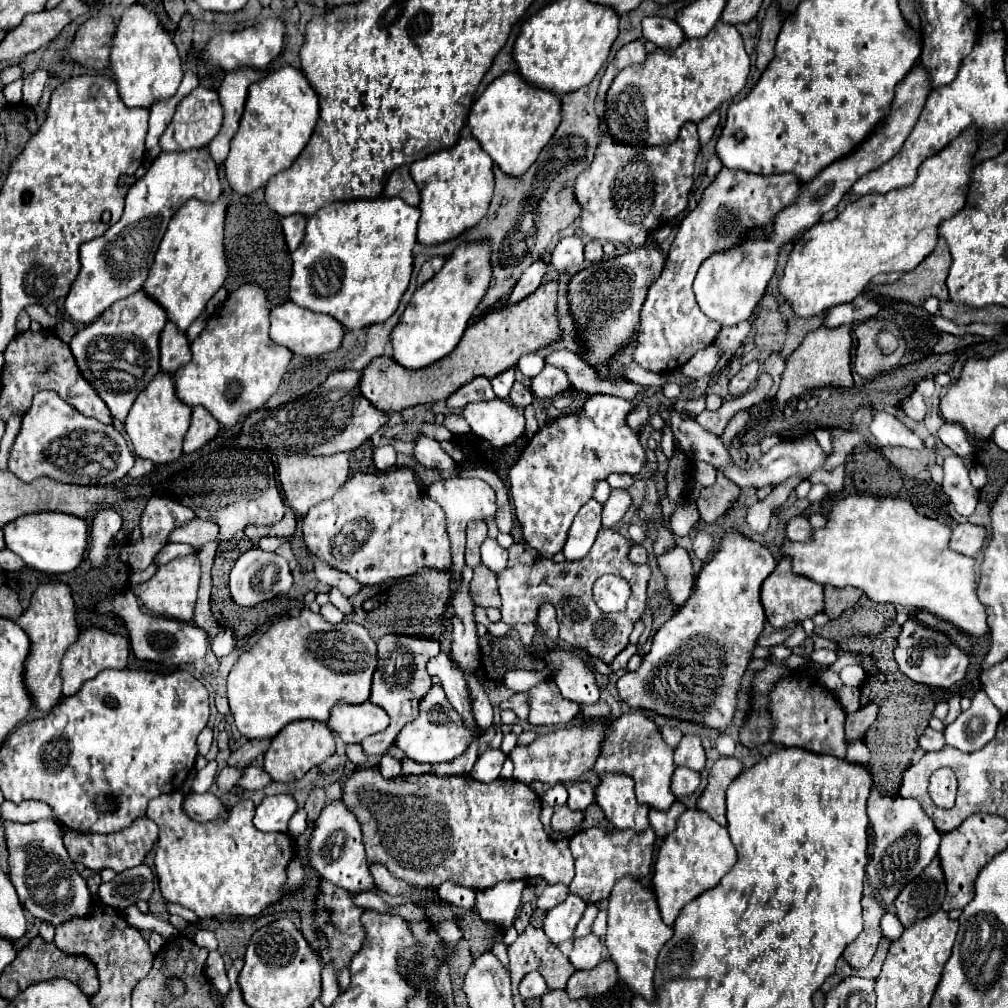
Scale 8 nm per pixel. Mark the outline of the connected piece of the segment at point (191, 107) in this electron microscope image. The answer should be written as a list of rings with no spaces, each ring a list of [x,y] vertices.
[[[198,86],[180,100],[172,122],[160,136],[160,148],[162,148],[162,152],[200,150],[200,148],[208,146],[208,142],[220,132],[220,126],[222,126],[222,106],[216,98],[216,92],[208,90],[204,86]]]

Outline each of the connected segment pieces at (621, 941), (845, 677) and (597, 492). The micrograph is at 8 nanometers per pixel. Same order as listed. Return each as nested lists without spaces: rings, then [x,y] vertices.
[[[622,878],[622,882],[614,886],[608,898],[608,932],[604,936],[604,944],[624,984],[634,994],[646,998],[648,1002],[656,998],[656,988],[654,988],[656,958],[670,936],[672,936],[672,928],[662,922],[652,890],[642,886],[634,878]]]
[[[850,664],[850,666],[844,666],[840,670],[840,680],[846,684],[846,686],[860,686],[860,682],[864,680],[864,670],[858,666],[858,664]]]
[[[598,480],[596,482],[596,486],[594,486],[594,500],[598,500],[600,504],[604,504],[606,500],[608,500],[608,496],[610,496],[610,486],[608,486],[608,482],[606,480]]]

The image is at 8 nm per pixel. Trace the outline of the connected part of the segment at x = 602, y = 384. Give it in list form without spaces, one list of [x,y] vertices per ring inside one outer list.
[[[554,350],[552,354],[548,354],[544,358],[544,362],[564,370],[572,387],[580,392],[614,394],[614,396],[622,396],[626,400],[632,400],[638,392],[638,388],[634,384],[628,384],[624,380],[614,380],[611,374],[604,377],[570,350]]]

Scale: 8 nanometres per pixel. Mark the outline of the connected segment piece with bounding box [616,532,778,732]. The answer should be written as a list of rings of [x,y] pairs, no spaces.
[[[728,532],[718,552],[700,570],[690,602],[658,628],[642,666],[636,672],[626,672],[616,682],[620,700],[638,710],[650,710],[718,732],[730,728],[742,676],[766,624],[760,588],[776,564],[766,546],[738,532]]]

